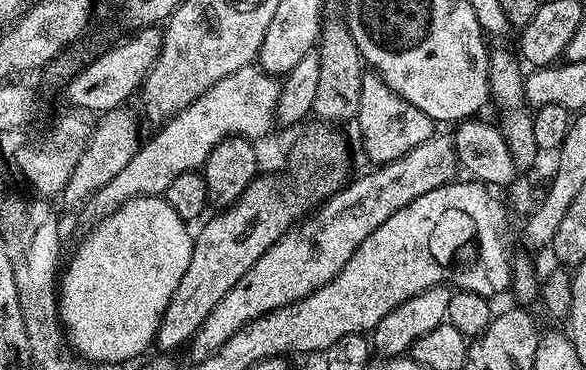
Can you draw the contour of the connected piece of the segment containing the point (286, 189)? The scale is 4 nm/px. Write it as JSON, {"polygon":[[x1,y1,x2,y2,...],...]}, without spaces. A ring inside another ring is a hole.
{"polygon":[[331,124,314,125,292,144,284,174,260,173,233,205,212,213,212,218,202,223,199,234,197,230,189,268,185,268,185,276,181,276,181,284,177,284,177,292,173,292,173,300,169,300,169,308,165,308,159,325,157,346,163,349,160,351,173,352,177,346,186,347,225,292,229,292,275,242,284,238,288,230,347,185,351,154,339,131,342,129]]}

